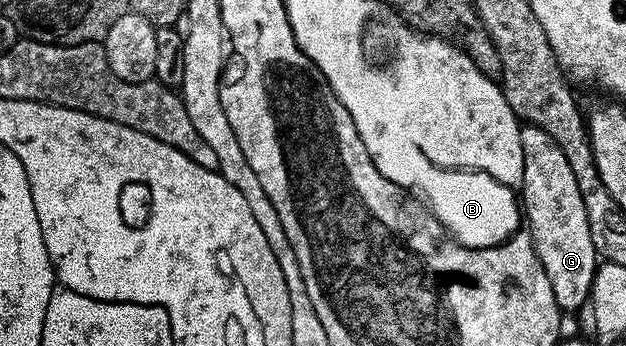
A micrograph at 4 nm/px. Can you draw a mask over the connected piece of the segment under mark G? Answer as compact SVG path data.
M526 124L521 138L525 152L523 213L527 218L527 232L533 239L539 263L543 263L543 271L547 271L547 279L551 279L562 314L577 315L584 305L586 308L590 304L599 268L581 184L567 155L563 155L559 143L547 131Z

